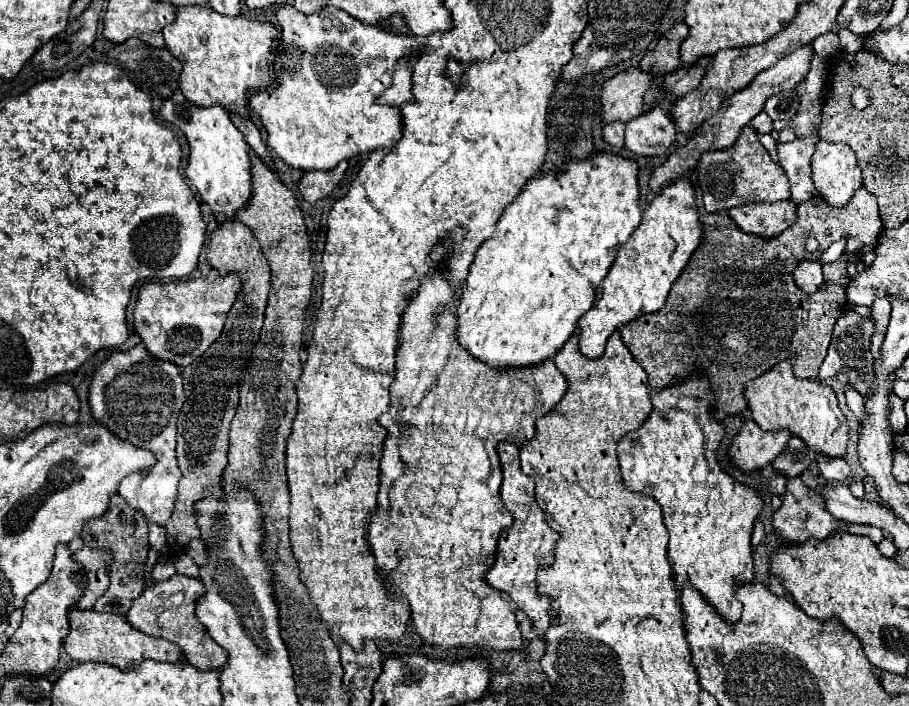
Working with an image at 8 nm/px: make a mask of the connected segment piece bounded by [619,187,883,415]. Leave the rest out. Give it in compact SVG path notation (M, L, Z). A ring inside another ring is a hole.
M859 187L853 193L849 207L831 207L819 195L801 203L797 207L795 227L791 227L789 231L781 233L777 239L771 239L771 241L757 239L755 235L745 235L733 223L733 219L729 219L729 215L725 215L725 213L703 215L699 221L703 225L701 245L695 249L687 267L683 269L679 279L673 283L669 299L663 305L663 309L657 313L643 315L643 317L635 319L633 323L621 327L619 335L621 335L623 343L627 345L629 353L633 355L633 359L645 369L645 373L649 377L649 387L653 391L681 383L685 377L689 377L693 373L701 373L709 379L713 395L715 395L711 409L715 413L739 415L743 411L747 411L747 399L743 395L747 389L745 383L763 375L773 365L777 365L781 361L791 361L797 377L803 377L803 379L815 377L821 361L827 355L833 325L835 325L837 317L845 311L845 303L847 303L845 289L849 285L845 257L841 261L833 261L833 263L823 265L825 281L813 295L807 295L799 287L795 287L795 281L793 281L795 267L805 259L819 261L823 251L833 241L839 241L841 237L851 235L851 243L853 243L855 251L861 249L863 245L875 245L879 239L879 233L883 229L883 223L879 217L877 199L865 187ZM809 237L815 237L819 241L817 253L805 251L805 241Z

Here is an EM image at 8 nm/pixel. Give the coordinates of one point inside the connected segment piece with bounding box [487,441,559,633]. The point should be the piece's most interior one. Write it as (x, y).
(520, 551)

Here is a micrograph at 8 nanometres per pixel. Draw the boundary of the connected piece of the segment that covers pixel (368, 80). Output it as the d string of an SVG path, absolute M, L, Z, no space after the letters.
M279 7L277 21L281 27L281 39L273 59L277 85L263 93L255 93L249 99L251 109L255 109L267 129L269 147L291 167L303 171L327 171L341 159L351 159L353 155L399 143L403 131L401 109L377 105L375 101L391 85L397 61L405 55L419 57L425 43L419 43L411 35L397 35L393 31L361 23L337 9L323 9L317 15L301 15L293 7Z

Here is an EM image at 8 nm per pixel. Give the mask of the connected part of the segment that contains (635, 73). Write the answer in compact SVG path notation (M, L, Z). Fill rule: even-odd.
M627 69L607 79L601 89L601 121L627 123L643 113L643 95L649 87L661 85L661 77L651 77L641 69Z

